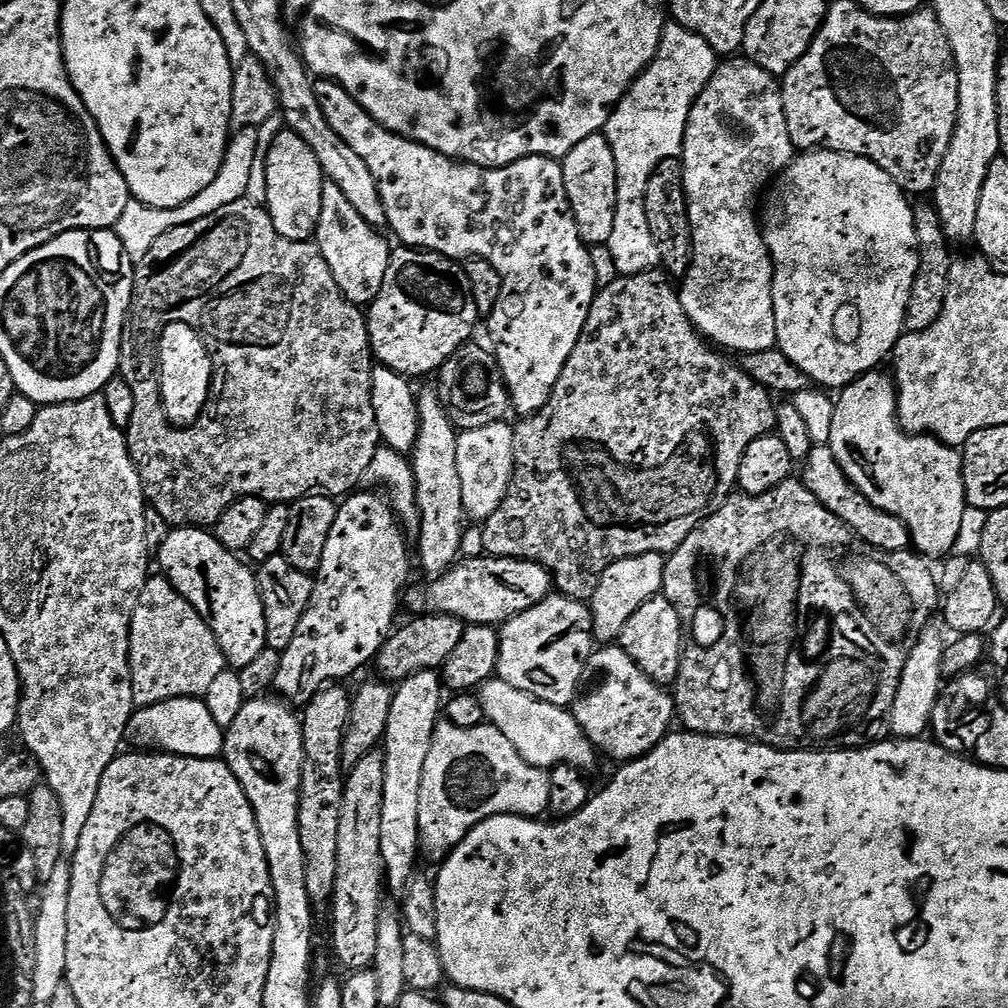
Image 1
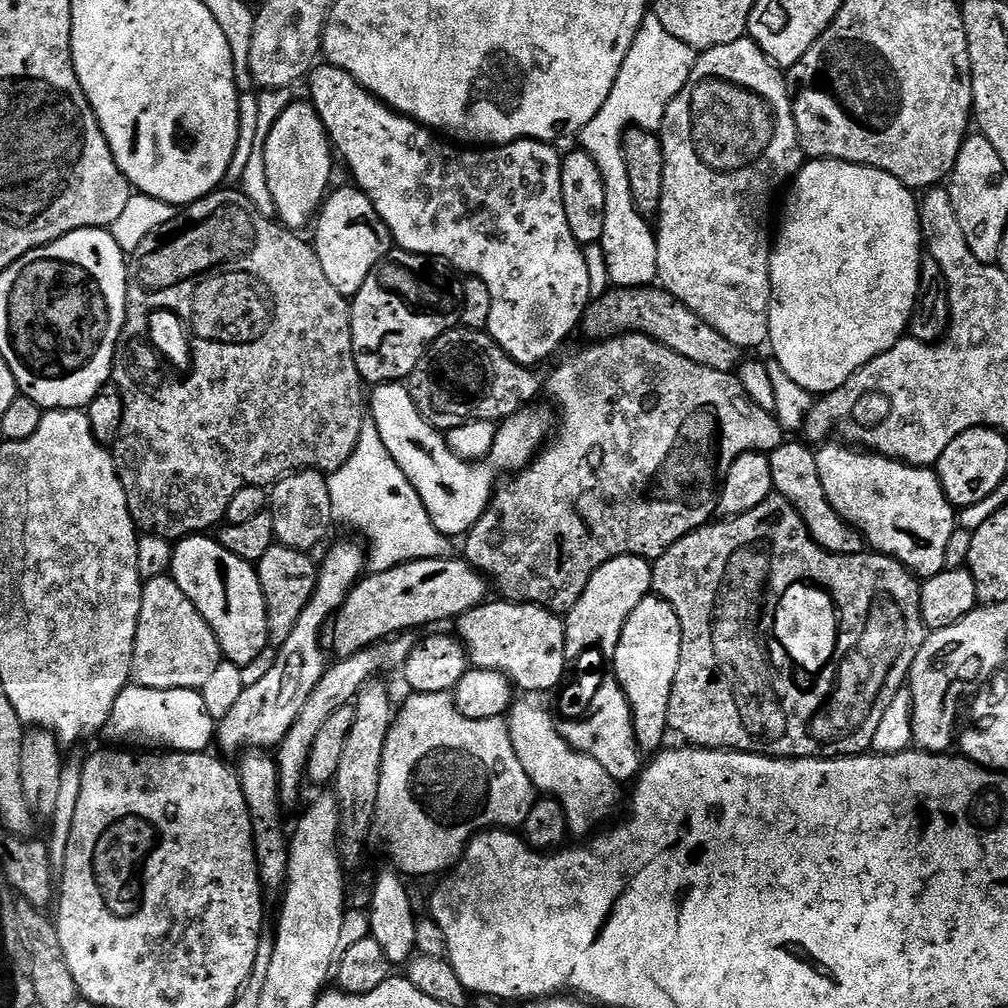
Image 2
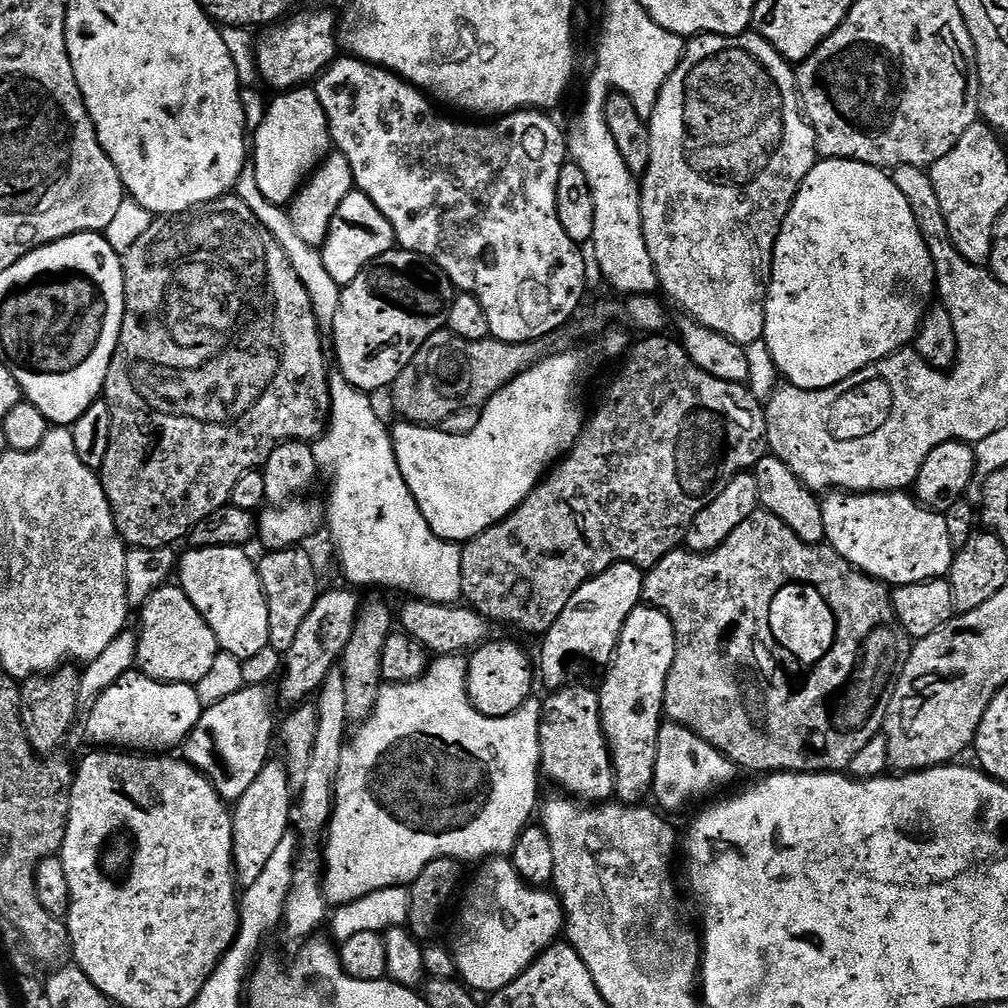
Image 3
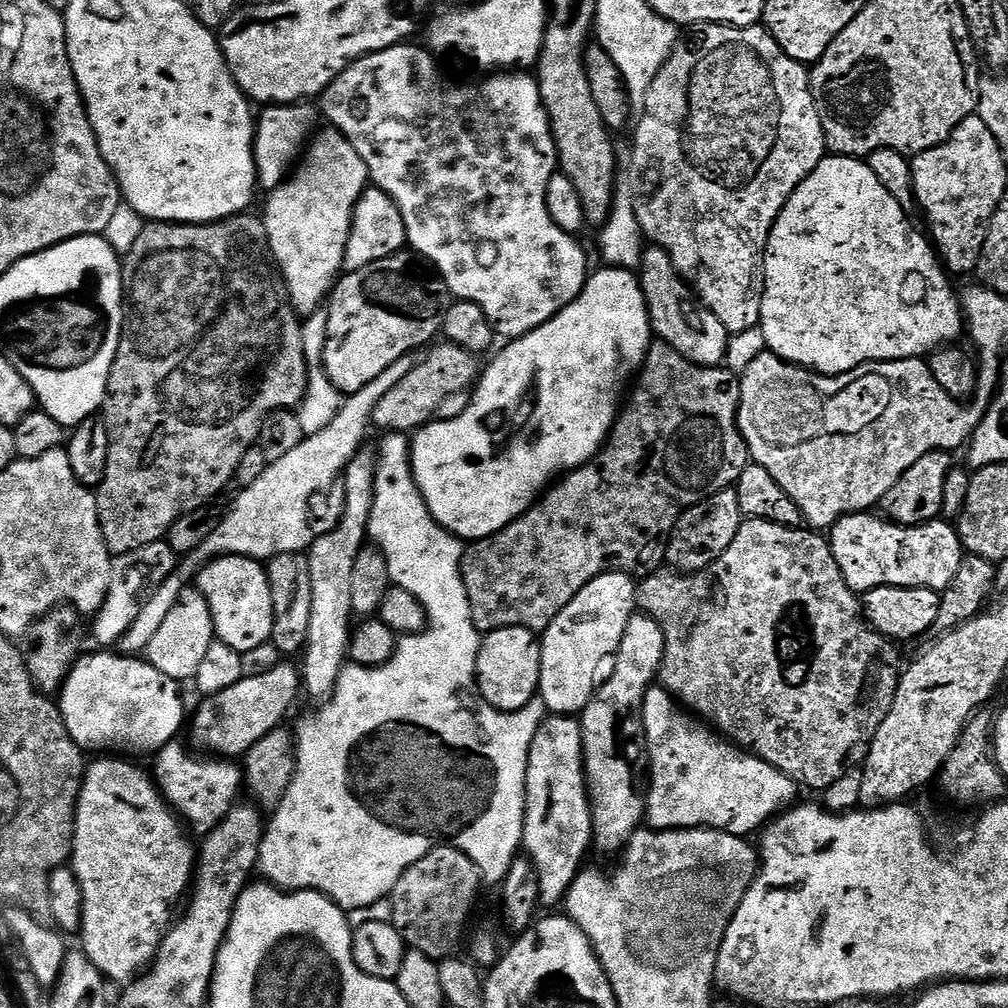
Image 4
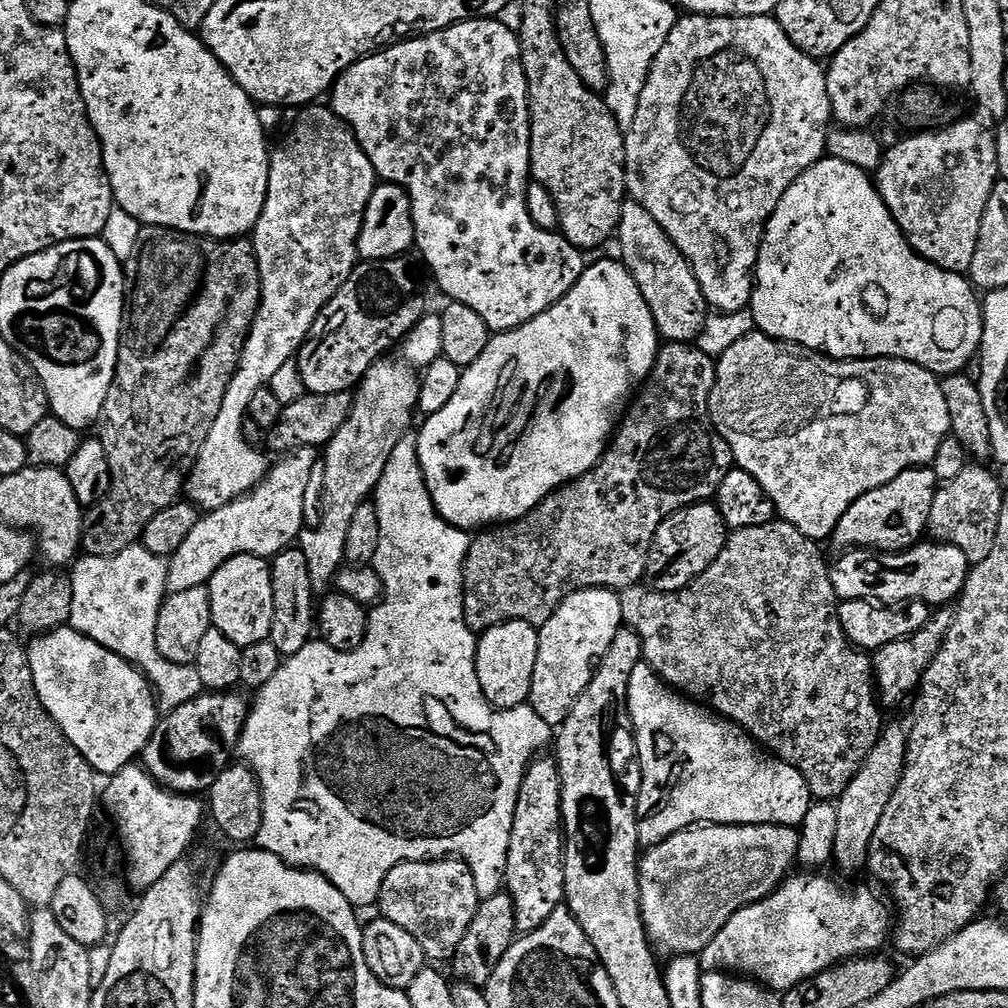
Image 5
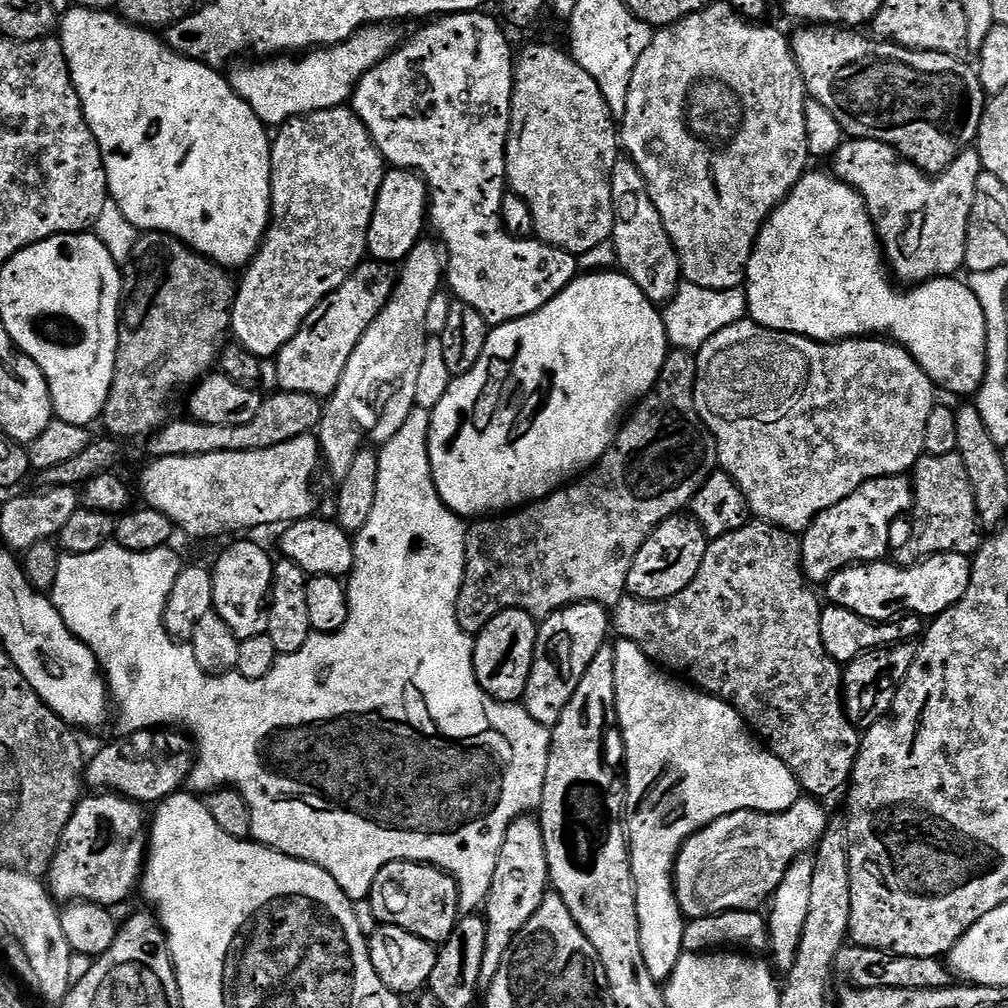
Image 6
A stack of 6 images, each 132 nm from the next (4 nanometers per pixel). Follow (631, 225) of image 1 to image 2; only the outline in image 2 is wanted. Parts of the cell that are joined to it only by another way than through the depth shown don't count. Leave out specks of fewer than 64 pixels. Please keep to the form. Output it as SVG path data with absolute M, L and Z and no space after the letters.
M655 14L645 16L630 46L630 54L626 54L626 62L622 62L622 70L618 70L614 90L610 90L610 98L606 98L604 110L598 117L599 123L621 130L633 127L659 133L670 102L674 102L694 70L697 55L697 49L674 38Z

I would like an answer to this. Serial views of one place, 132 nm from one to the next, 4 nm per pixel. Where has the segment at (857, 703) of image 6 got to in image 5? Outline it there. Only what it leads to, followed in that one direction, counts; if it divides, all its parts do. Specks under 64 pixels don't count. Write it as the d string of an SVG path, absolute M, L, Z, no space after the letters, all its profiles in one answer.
M940 606L932 613L932 617L916 633L898 642L890 642L882 646L872 656L874 683L878 693L878 703L885 713L900 708L913 699L914 693L924 681L926 670L934 658L938 658L938 650L942 650L942 642L946 642L946 634L952 625L953 609Z

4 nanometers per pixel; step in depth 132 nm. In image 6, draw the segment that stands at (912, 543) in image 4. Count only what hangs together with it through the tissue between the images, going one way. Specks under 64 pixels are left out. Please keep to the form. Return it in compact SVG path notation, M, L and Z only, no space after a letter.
M942 552L919 562L912 562L909 568L899 568L889 562L865 562L853 564L835 572L826 585L828 600L840 608L850 610L867 620L888 622L899 612L917 612L920 616L935 618L941 612L954 606L966 594L972 577L972 560L957 552Z

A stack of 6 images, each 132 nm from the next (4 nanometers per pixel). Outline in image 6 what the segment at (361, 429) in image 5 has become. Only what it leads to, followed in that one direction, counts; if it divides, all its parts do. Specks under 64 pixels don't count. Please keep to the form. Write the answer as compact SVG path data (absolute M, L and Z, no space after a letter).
M428 238L421 239L399 265L396 288L392 296L386 302L382 314L374 318L366 334L362 334L358 346L354 346L354 354L350 354L350 362L346 362L346 370L342 370L338 386L323 405L318 429L318 448L322 453L322 460L328 463L329 470L333 472L333 477L342 477L346 470L350 470L350 462L354 462L356 455L361 452L363 444L360 443L363 440L376 444L372 446L382 446L390 438L394 438L394 434L402 430L402 422L410 418L413 408L416 407L418 373L422 370L422 358L426 358L428 353L430 334L426 330L426 313L434 294L441 291L445 280L446 260L442 255L441 245L436 242L431 244Z

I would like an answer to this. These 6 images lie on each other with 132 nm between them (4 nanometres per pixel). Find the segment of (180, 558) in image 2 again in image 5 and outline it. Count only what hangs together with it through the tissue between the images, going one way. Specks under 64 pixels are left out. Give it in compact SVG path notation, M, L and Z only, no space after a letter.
M232 556L212 575L207 585L212 607L212 627L239 648L269 639L274 626L272 565L262 556Z

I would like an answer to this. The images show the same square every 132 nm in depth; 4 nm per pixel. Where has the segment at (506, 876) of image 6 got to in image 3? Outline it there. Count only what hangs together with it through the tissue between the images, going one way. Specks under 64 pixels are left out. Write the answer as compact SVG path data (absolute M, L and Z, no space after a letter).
M565 686L553 691L547 701L543 701L540 717L540 770L557 784L561 793L581 802L608 802L616 794L616 775L612 765L612 751L608 749L608 739L600 717L600 693L593 688L572 688Z

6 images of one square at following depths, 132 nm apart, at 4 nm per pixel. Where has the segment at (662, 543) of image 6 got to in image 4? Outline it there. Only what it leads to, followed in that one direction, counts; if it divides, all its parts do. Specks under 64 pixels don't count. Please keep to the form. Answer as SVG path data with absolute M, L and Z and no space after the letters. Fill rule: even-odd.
M735 487L722 490L680 515L676 528L668 538L666 560L675 571L681 574L700 572L710 566L734 542L734 534L738 534L742 523L738 494ZM672 563L672 564L671 564Z

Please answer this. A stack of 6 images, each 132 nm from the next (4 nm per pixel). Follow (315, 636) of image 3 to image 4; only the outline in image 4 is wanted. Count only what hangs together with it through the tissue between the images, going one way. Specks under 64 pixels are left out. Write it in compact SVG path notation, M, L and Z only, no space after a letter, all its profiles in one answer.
M281 662L267 674L245 676L234 682L230 690L222 690L222 694L199 701L201 704L197 706L196 713L190 716L191 747L197 753L211 754L216 758L243 757L256 742L261 742L262 738L285 723L284 719L295 706L300 692L302 696L302 672L292 662Z

